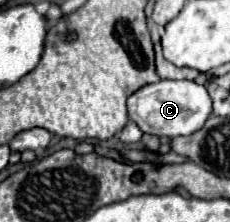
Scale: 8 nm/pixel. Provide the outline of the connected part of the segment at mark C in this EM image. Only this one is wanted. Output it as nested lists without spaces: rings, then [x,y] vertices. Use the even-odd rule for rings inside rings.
[[[159,80],[139,88],[127,98],[129,120],[135,122],[145,134],[155,136],[187,136],[199,130],[211,114],[211,98],[205,86],[199,86],[191,80]]]

